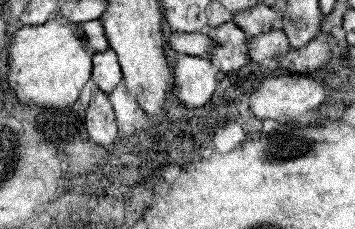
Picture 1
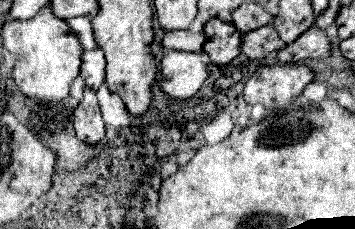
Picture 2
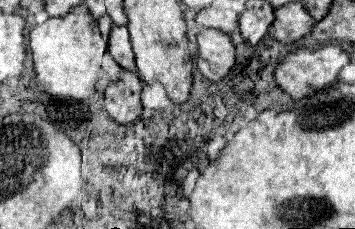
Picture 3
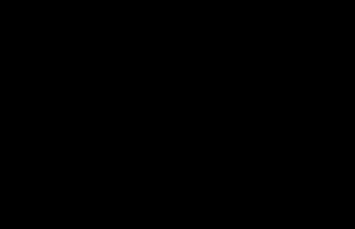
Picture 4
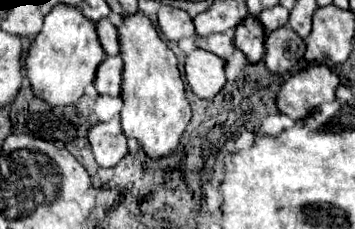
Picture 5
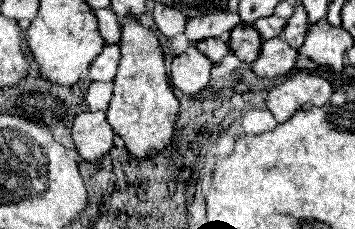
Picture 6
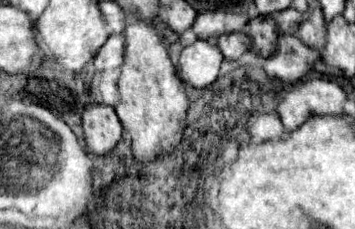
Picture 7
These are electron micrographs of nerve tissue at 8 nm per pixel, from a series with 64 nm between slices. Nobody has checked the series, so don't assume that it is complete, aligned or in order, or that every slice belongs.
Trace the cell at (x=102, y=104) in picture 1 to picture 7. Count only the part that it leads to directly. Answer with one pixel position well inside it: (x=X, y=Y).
(x=103, y=130)

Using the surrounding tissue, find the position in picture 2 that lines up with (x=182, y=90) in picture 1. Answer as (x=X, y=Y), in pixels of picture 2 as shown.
(x=164, y=84)

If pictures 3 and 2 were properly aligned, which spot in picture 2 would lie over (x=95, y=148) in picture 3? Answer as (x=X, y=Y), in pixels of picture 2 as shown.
(x=67, y=170)

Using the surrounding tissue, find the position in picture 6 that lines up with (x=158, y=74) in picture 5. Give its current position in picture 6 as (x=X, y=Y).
(x=144, y=69)

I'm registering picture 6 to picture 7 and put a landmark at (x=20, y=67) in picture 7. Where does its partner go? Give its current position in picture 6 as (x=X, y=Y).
(x=15, y=81)

